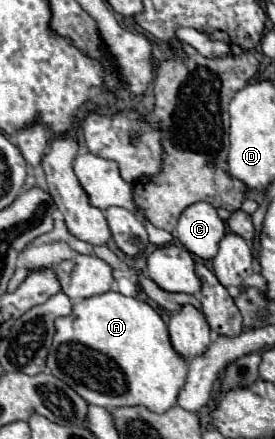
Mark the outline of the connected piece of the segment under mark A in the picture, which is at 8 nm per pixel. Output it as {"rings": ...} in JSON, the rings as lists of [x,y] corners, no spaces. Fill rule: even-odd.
{"rings":[[[107,291],[103,295],[77,301],[73,305],[73,313],[57,319],[55,327],[57,333],[47,355],[47,367],[55,377],[75,389],[87,403],[105,409],[143,405],[155,413],[165,413],[177,403],[179,387],[183,387],[183,379],[187,379],[187,359],[183,359],[183,355],[171,347],[167,325],[149,303],[135,297],[125,297],[117,291]]]}

